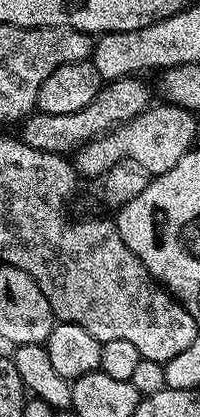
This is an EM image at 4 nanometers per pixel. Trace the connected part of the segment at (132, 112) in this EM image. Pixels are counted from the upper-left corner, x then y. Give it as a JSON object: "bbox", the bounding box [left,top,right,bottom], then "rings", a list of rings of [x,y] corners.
{"bbox":[20,76,152,156],"rings":[[[131,76],[107,81],[99,90],[96,100],[92,100],[88,108],[80,108],[80,112],[64,112],[63,114],[35,112],[31,114],[21,123],[20,141],[36,150],[63,156],[77,151],[92,139],[99,138],[100,135],[107,134],[118,126],[123,126],[128,120],[150,109],[152,105],[150,90],[140,79],[141,77]]]}

